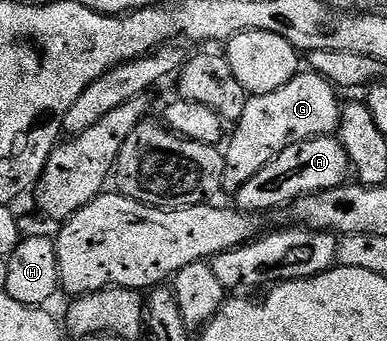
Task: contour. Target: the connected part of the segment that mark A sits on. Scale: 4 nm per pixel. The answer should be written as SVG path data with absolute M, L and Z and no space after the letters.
M337 137L306 138L302 142L292 144L280 152L248 184L244 184L236 191L237 209L245 210L248 214L261 215L262 210L274 210L277 206L289 207L297 198L303 198L306 194L319 194L325 190L335 190L343 185L351 173L350 161L346 150Z

